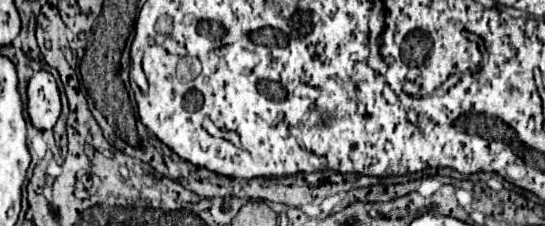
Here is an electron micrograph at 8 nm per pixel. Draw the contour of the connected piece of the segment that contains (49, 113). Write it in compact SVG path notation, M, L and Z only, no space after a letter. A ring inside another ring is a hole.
M40 70L27 85L27 111L35 129L53 129L61 115L57 81L49 72Z

